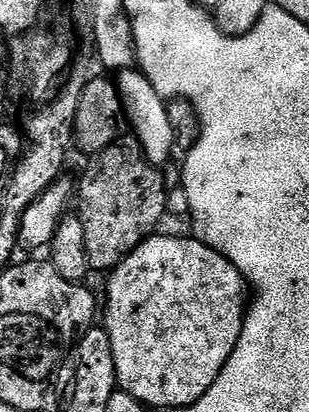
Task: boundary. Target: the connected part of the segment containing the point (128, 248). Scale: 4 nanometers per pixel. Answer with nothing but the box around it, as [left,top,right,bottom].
[76,136,169,272]

